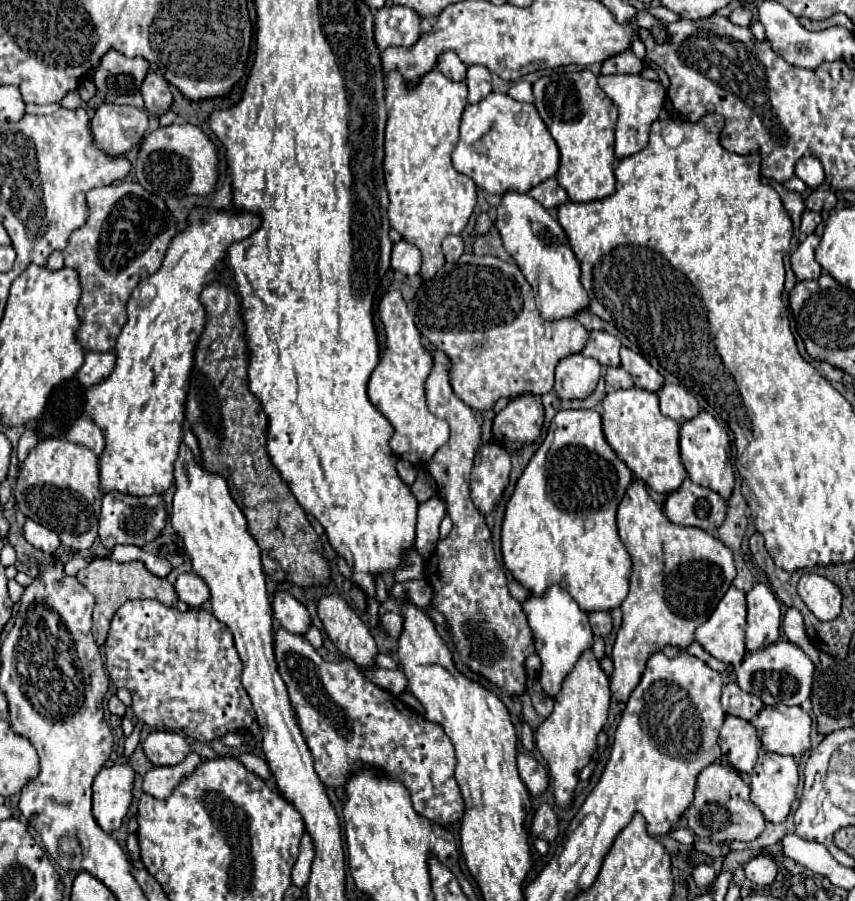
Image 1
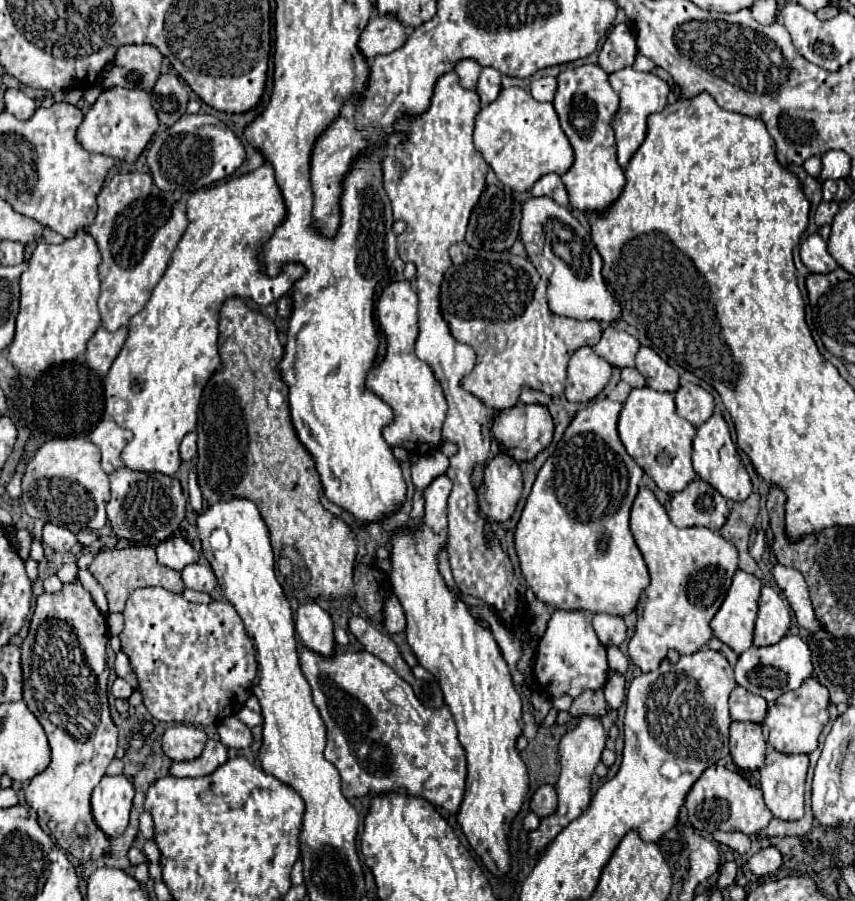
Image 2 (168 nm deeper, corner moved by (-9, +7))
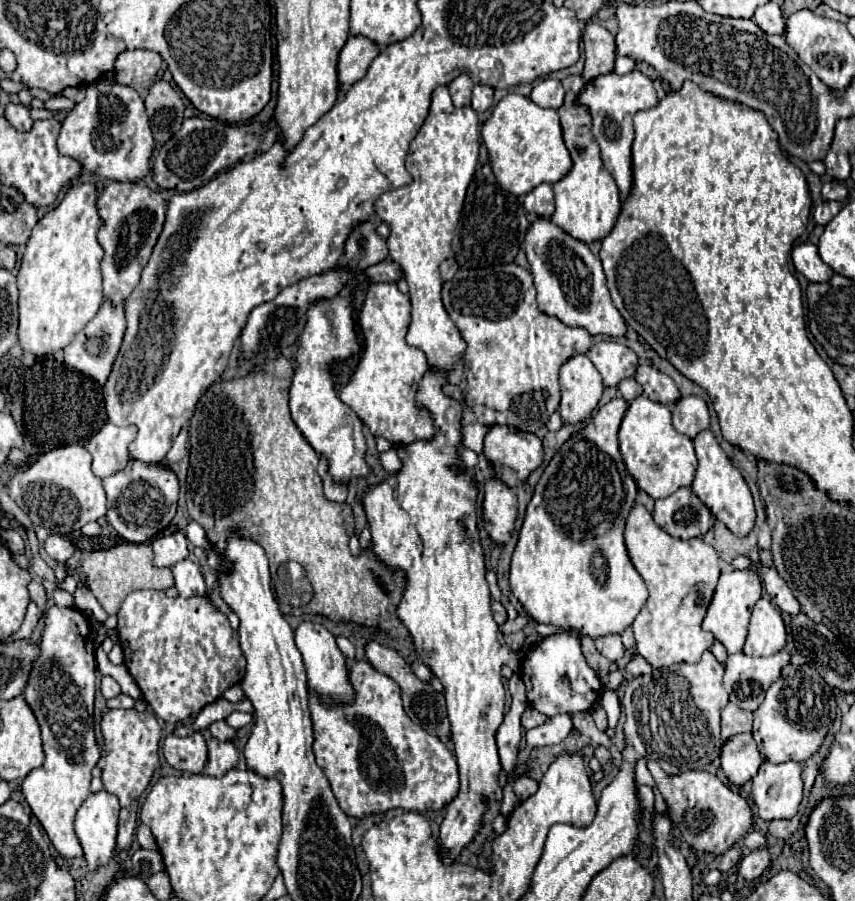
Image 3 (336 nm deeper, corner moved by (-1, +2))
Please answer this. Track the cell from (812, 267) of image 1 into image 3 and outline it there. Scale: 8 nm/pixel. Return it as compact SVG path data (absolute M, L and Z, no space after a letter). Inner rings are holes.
M810 242L798 244L792 250L792 262L794 262L794 268L800 274L804 274L810 282L828 282L834 274L834 270L822 262L818 248Z

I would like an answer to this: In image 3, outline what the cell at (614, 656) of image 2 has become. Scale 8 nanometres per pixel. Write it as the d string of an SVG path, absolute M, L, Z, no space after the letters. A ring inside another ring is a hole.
M614 670L614 672L608 672L608 674L604 674L602 678L600 678L600 682L602 682L602 686L606 688L606 690L616 690L620 684L622 684L622 672L620 670Z

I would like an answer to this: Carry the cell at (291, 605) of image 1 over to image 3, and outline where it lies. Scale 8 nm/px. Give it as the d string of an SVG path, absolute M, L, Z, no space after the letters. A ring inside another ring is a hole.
M302 622L294 632L294 640L296 640L296 646L298 646L302 660L304 660L304 668L306 668L306 676L308 676L308 688L316 690L320 694L322 702L326 702L326 704L334 698L344 700L344 702L352 702L354 692L352 692L352 686L348 684L346 658L338 650L334 636L322 624Z

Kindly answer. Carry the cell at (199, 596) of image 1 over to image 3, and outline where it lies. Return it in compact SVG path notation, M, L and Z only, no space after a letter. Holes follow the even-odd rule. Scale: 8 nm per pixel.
M186 558L186 560L178 562L176 566L172 566L172 574L174 574L176 590L180 596L188 598L188 596L204 596L206 594L204 578L192 560Z

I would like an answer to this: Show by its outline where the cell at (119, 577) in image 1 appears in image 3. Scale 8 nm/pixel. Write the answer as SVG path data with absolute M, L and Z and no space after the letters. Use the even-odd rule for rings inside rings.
M120 544L110 550L96 550L86 560L82 560L82 572L88 580L88 586L100 606L108 616L120 610L120 604L134 590L168 590L174 586L170 568L152 566L152 546L150 544Z

